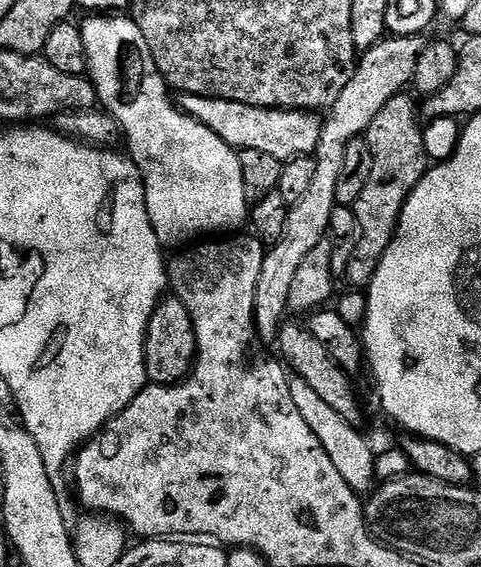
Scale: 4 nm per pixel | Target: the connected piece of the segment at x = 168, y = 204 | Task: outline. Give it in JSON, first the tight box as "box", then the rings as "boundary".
{"box":[80,16,251,248],"boundary":[[[89,16],[86,18],[89,19],[86,22],[82,21],[80,27],[83,32],[83,48],[87,50],[87,77],[97,89],[98,103],[103,107],[105,113],[111,115],[117,122],[120,133],[124,135],[124,138],[126,134],[125,142],[129,145],[129,150],[127,149],[128,157],[132,158],[133,163],[137,166],[137,171],[141,174],[141,179],[145,182],[145,211],[149,214],[153,231],[162,247],[177,246],[176,248],[179,248],[200,239],[202,236],[217,236],[222,232],[240,231],[244,227],[241,225],[244,222],[246,225],[247,219],[250,217],[251,202],[250,199],[245,197],[245,181],[243,180],[243,168],[239,168],[238,151],[231,149],[223,140],[219,140],[219,136],[215,136],[215,132],[211,132],[211,128],[199,124],[199,120],[195,120],[191,115],[186,114],[174,99],[173,102],[169,99],[169,94],[171,95],[170,87],[167,85],[165,77],[157,71],[157,65],[151,56],[151,48],[147,48],[147,40],[143,40],[143,32],[132,17]]]}

